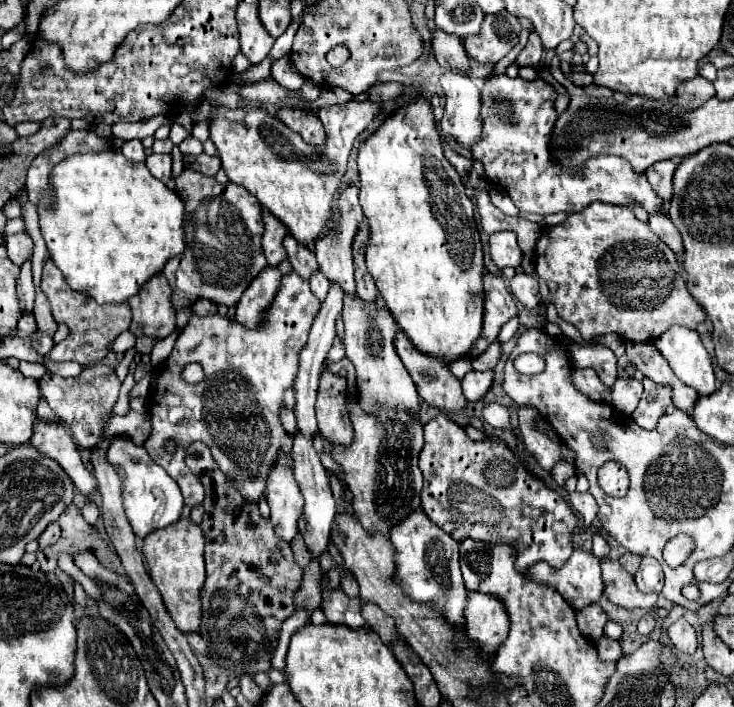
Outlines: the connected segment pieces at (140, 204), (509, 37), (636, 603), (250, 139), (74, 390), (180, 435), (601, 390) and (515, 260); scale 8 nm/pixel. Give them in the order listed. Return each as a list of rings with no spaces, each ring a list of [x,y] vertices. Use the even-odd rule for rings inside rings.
[[[121,153],[73,155],[53,169],[51,189],[55,203],[51,207],[39,207],[39,225],[51,259],[65,275],[71,289],[93,297],[99,305],[125,303],[129,297],[137,295],[151,277],[161,273],[171,257],[185,251],[185,205],[179,195],[155,179],[143,163],[127,161]]]
[[[501,11],[495,15],[485,15],[479,35],[463,39],[463,45],[471,59],[495,65],[517,45],[519,31],[519,19],[509,11]]]
[[[607,559],[601,561],[601,575],[605,585],[605,599],[613,605],[621,605],[625,609],[655,609],[657,595],[641,593],[633,581],[633,575],[629,575],[619,561]]]
[[[347,101],[343,105],[321,107],[317,113],[325,119],[327,139],[315,153],[299,135],[281,125],[277,117],[261,109],[219,109],[209,129],[229,181],[243,185],[287,227],[297,243],[309,247],[321,239],[321,233],[333,221],[333,199],[341,189],[353,141],[359,131],[373,123],[377,109],[379,105],[371,101]]]
[[[93,365],[93,367],[85,367],[79,377],[67,377],[67,379],[47,371],[39,379],[39,387],[41,387],[41,393],[47,399],[49,407],[55,411],[55,415],[63,421],[63,425],[75,437],[77,445],[81,449],[93,449],[93,445],[101,437],[99,421],[105,413],[113,411],[113,405],[119,397],[121,381],[115,377],[115,371],[107,365]]]
[[[289,273],[281,279],[281,289],[267,311],[263,327],[249,331],[237,321],[229,321],[221,315],[193,315],[181,331],[171,355],[157,375],[149,399],[151,433],[145,441],[145,449],[181,487],[185,505],[195,507],[203,501],[203,485],[183,461],[185,449],[193,441],[205,441],[209,445],[213,461],[245,501],[257,505],[265,497],[269,471],[281,453],[291,453],[293,439],[283,429],[279,411],[285,389],[293,387],[297,377],[299,351],[307,343],[319,307],[321,303],[311,293],[309,283],[301,281],[297,273]],[[185,363],[199,363],[205,371],[205,379],[197,385],[183,383],[181,369]],[[209,425],[217,425],[217,433],[215,427]],[[169,441],[177,447],[173,453],[165,449]]]
[[[589,367],[587,369],[573,369],[571,381],[573,381],[575,389],[581,391],[591,401],[595,401],[595,403],[607,401],[609,403],[609,387],[605,383],[601,383],[595,369],[589,369]]]
[[[499,231],[489,237],[489,251],[493,263],[503,269],[503,267],[519,267],[523,253],[517,249],[517,235],[513,231]]]

